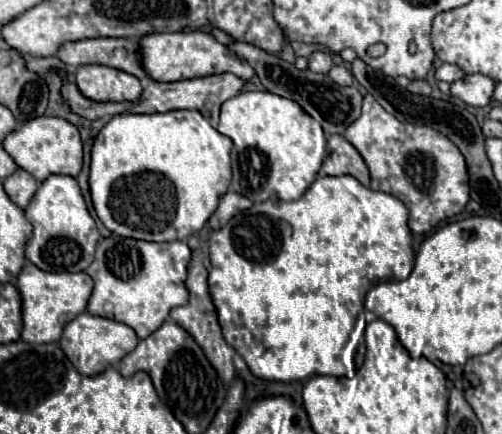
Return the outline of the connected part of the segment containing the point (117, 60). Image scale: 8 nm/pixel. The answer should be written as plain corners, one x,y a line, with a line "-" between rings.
81,39
67,41
59,47
57,59
65,65
81,67
89,63
99,63
107,67
121,69
139,79
145,77
139,65
139,43
137,39

